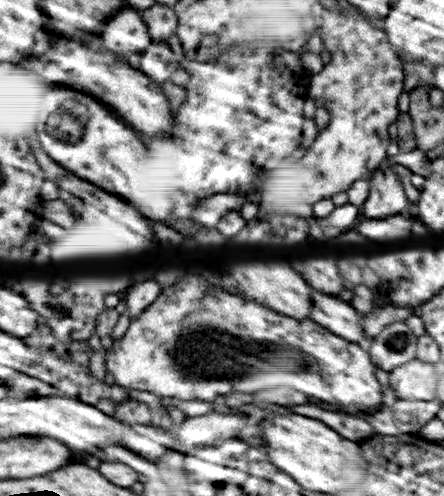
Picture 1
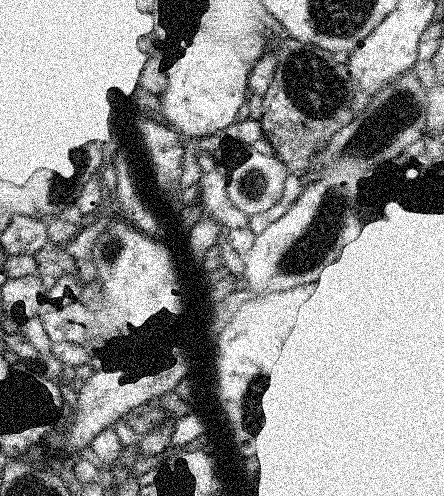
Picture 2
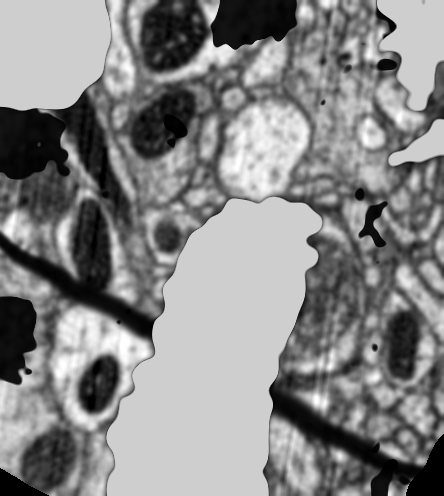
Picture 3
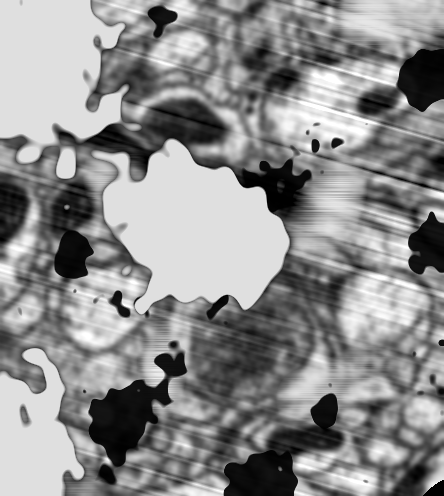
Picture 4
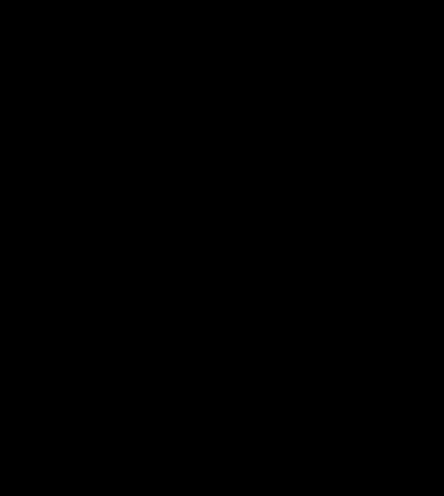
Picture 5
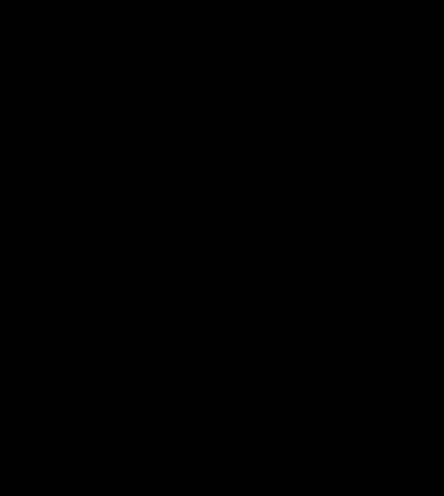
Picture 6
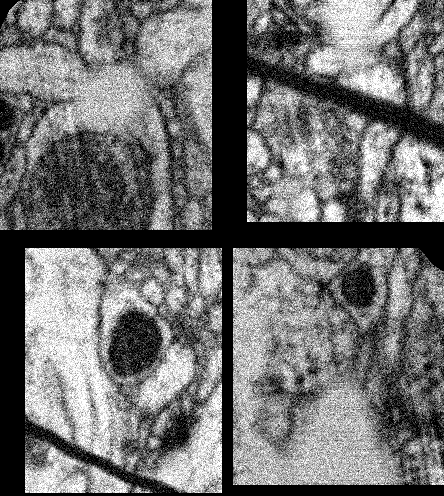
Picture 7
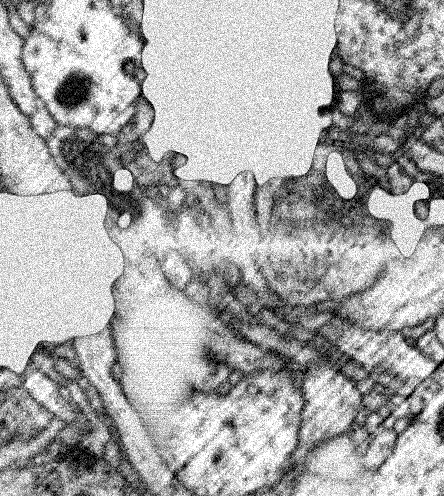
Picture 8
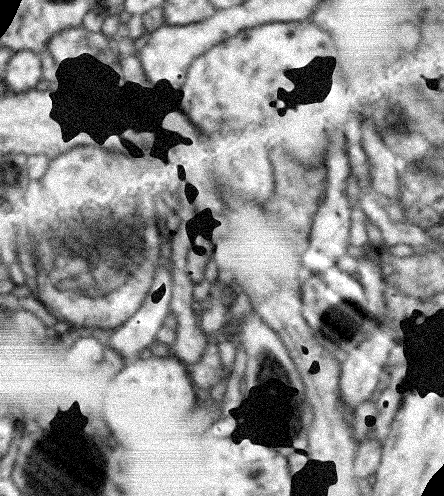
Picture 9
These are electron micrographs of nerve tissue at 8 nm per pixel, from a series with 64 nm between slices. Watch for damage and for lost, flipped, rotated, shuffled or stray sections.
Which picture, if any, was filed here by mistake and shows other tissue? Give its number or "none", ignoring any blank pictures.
1

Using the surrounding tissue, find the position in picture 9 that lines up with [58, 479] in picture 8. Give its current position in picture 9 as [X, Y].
[424, 125]

